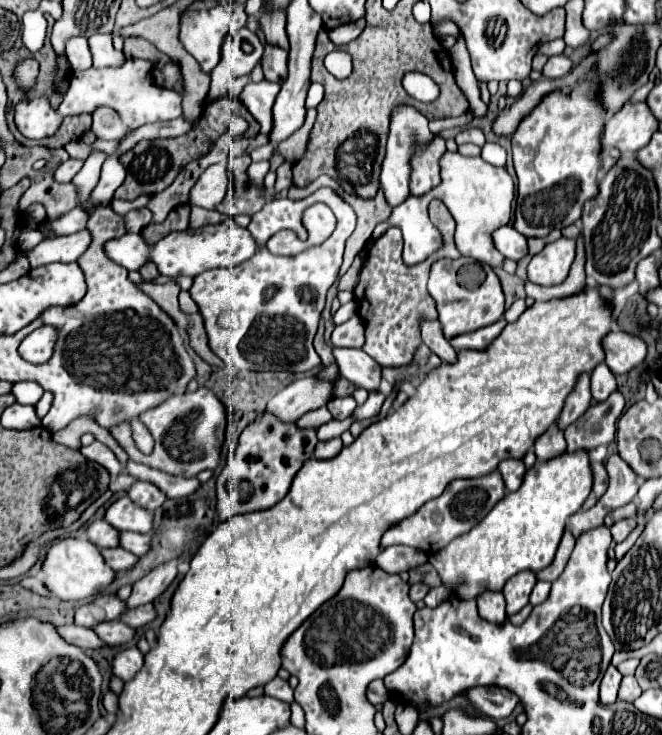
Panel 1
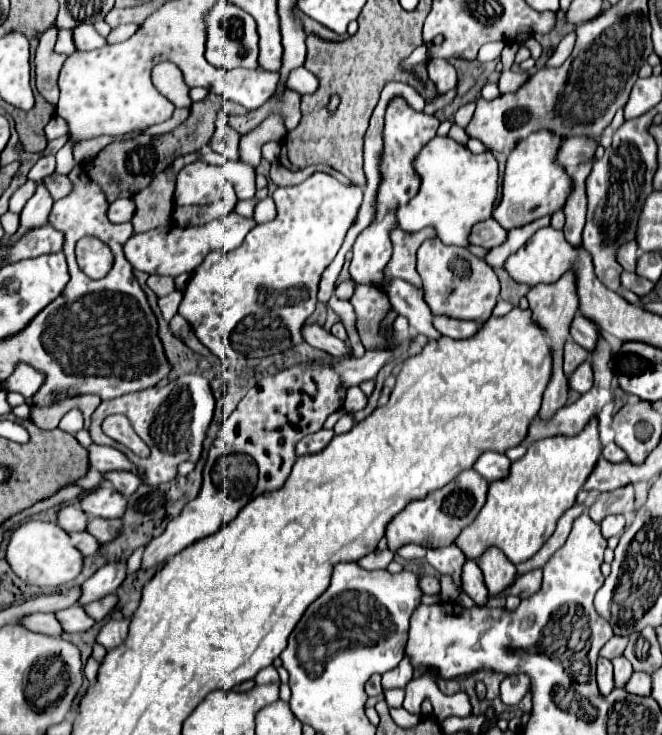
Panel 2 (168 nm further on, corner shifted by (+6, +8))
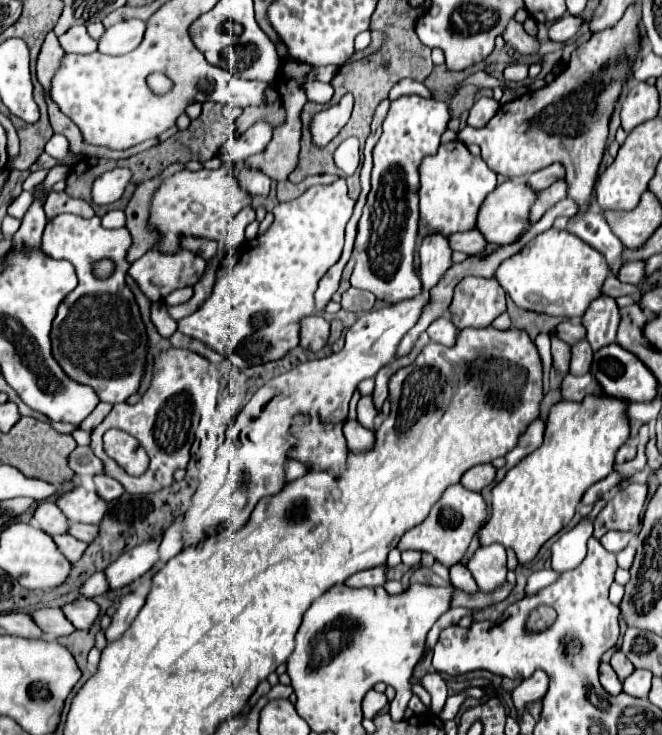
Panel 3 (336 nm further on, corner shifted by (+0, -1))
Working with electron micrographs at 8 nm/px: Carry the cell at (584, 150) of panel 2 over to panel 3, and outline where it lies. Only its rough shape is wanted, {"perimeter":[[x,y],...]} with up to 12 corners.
{"perimeter":[[552,163],[528,177],[536,191],[566,177],[564,165]]}

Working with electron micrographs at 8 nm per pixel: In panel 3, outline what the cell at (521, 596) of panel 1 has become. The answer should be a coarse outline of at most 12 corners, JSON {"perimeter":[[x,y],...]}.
{"perimeter":[[478,547],[466,567],[480,591],[506,583],[506,549]]}

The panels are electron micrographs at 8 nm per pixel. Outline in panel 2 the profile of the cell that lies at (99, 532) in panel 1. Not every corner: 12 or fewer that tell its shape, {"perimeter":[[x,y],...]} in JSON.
{"perimeter":[[76,504],[58,510],[58,524],[66,532],[84,532],[86,514]]}

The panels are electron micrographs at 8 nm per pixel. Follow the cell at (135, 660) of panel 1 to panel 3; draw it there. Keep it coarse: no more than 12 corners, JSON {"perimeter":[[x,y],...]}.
{"perimeter":[[124,595],[112,625],[104,631],[108,643],[118,641],[132,625],[146,597]]}

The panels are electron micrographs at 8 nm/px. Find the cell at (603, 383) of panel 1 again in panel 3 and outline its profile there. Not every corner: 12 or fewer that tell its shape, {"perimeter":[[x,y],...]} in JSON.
{"perimeter":[[568,373],[562,395],[568,401],[584,399],[592,385],[590,373],[582,377]]}

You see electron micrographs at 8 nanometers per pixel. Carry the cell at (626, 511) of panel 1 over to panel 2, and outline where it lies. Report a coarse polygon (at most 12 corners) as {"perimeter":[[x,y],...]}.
{"perimeter":[[634,486],[600,494],[590,518],[634,512]]}

